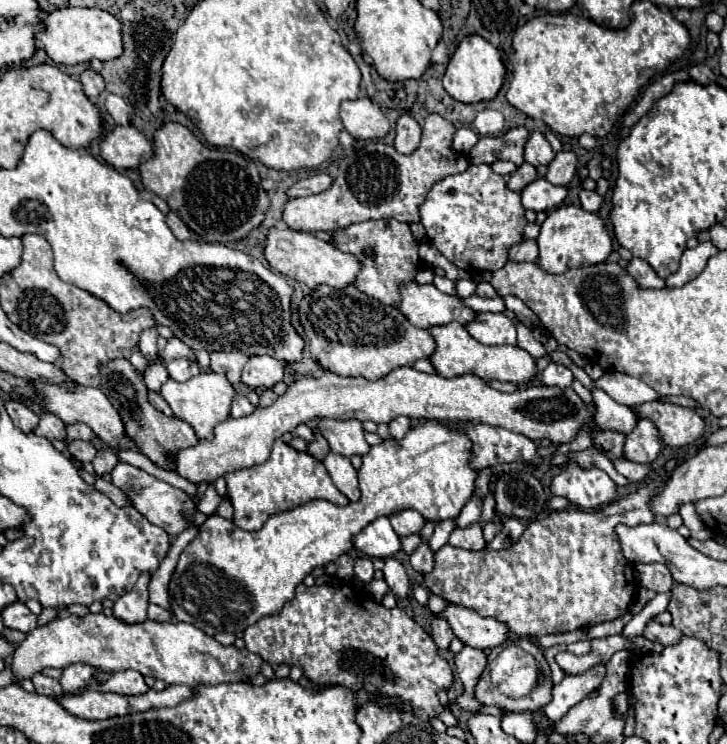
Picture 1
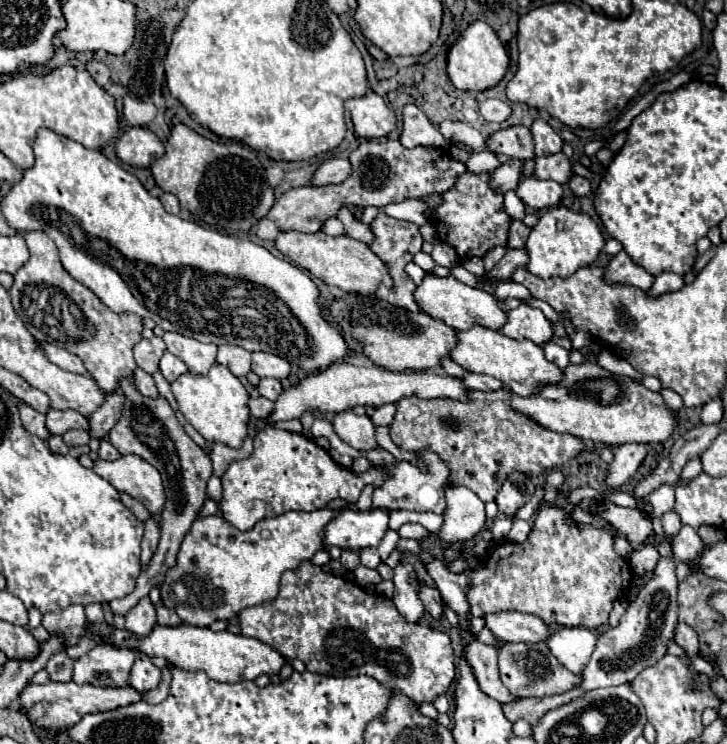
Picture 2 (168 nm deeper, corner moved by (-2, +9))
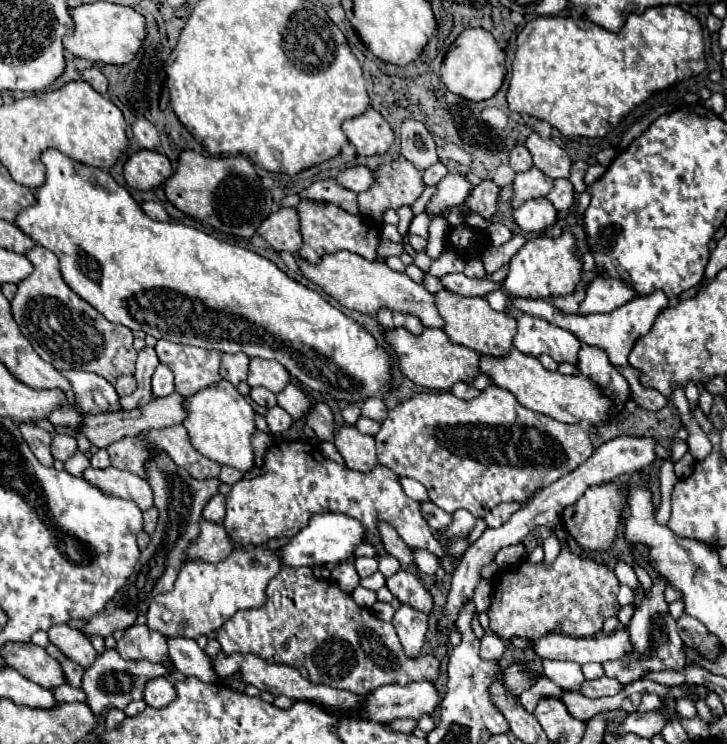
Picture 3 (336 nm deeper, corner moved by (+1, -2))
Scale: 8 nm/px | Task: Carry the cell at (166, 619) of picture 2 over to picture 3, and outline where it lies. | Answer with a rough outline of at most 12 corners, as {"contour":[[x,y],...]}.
{"contour":[[168,639],[168,655],[186,677],[218,683],[194,639]]}

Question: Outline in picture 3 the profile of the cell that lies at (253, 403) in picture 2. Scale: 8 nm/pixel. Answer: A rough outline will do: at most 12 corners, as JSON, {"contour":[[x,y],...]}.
{"contour":[[282,407],[268,409],[266,421],[274,433],[294,423]]}

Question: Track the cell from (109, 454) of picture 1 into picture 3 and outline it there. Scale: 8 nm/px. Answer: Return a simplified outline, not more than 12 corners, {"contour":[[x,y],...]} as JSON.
{"contour":[[98,449],[90,463],[96,469],[110,467],[108,451]]}

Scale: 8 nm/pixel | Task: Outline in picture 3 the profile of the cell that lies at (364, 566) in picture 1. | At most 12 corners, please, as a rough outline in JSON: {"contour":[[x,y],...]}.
{"contour":[[358,557],[354,561],[360,577],[378,571],[376,557]]}

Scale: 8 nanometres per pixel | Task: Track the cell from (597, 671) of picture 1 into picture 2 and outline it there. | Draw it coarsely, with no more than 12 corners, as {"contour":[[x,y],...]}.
{"contour":[[683,526],[673,558],[597,638],[583,690],[633,682],[677,624],[675,564],[705,542]]}

